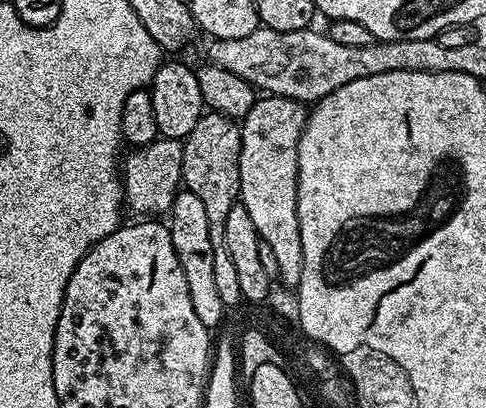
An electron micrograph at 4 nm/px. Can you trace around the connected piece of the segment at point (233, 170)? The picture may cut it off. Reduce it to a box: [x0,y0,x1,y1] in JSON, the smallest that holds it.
[182,113,244,309]

